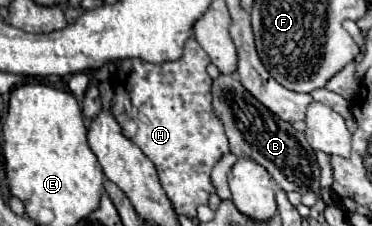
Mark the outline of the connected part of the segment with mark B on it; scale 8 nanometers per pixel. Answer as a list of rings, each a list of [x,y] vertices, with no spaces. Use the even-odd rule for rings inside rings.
[[[221,74],[217,80],[213,80],[213,106],[215,114],[219,114],[223,120],[231,152],[237,158],[255,160],[261,164],[285,192],[321,192],[315,150],[311,150],[303,132],[297,132],[289,122],[275,118],[275,114],[271,114],[259,100],[247,94],[235,76]]]

